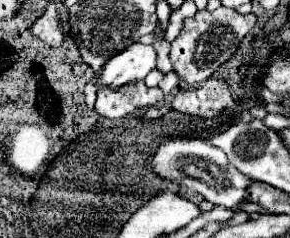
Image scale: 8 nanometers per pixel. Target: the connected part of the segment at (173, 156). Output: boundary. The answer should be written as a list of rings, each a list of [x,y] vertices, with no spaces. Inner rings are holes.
[[[171,138],[161,144],[153,156],[153,170],[163,180],[177,182],[179,186],[199,192],[205,196],[205,200],[227,208],[237,206],[245,196],[245,188],[249,186],[249,178],[227,160],[223,150],[213,148],[197,138]]]

